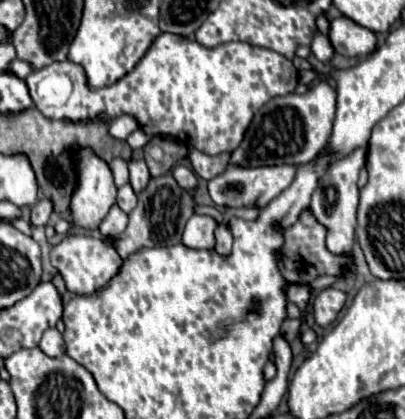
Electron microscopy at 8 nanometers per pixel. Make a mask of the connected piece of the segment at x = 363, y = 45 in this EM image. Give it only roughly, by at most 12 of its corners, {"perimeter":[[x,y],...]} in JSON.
{"perimeter":[[340,16],[330,22],[334,50],[348,58],[376,48],[372,30]]}

